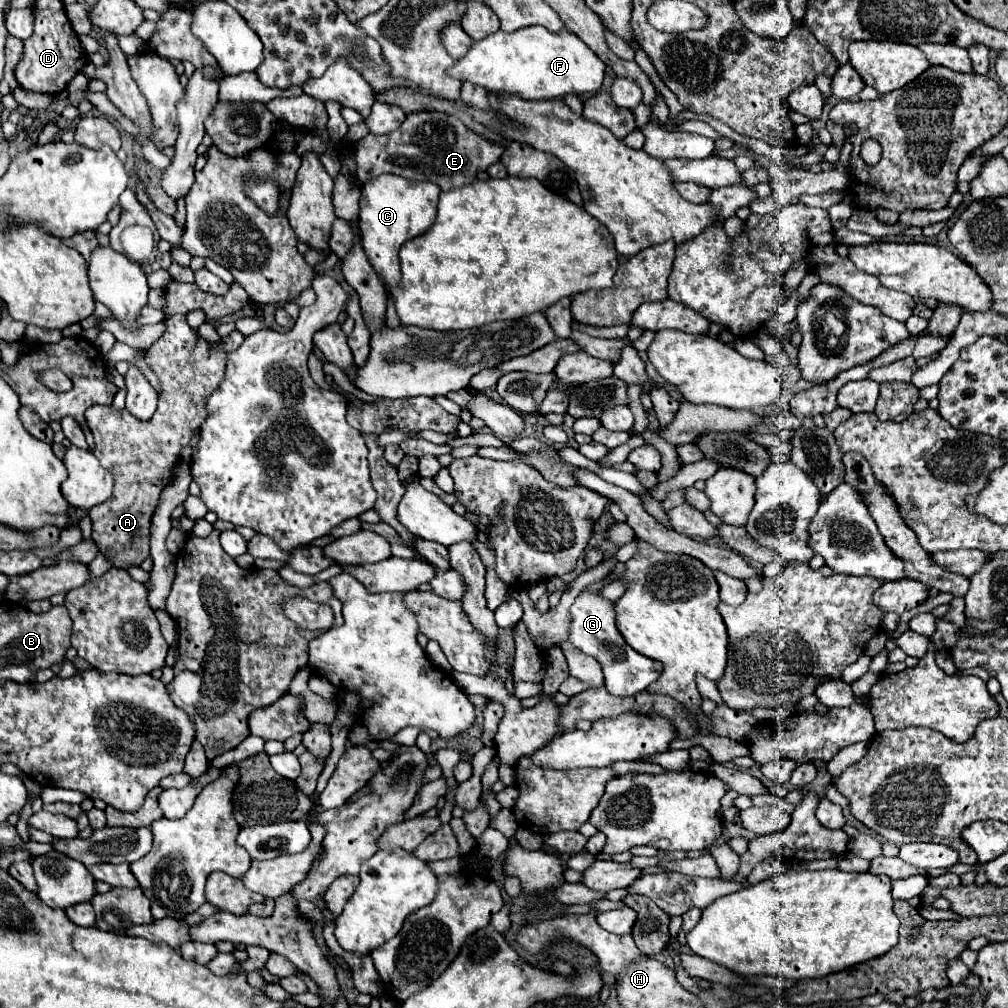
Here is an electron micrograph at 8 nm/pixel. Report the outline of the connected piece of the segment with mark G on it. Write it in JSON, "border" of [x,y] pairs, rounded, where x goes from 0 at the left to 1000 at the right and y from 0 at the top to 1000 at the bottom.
{"border":[[[575,587],[575,591],[569,595],[567,603],[567,625],[563,635],[575,643],[579,649],[589,651],[597,665],[599,665],[599,673],[601,673],[601,685],[609,690],[625,690],[625,688],[633,688],[637,685],[641,685],[655,669],[657,669],[657,661],[653,655],[647,655],[643,651],[637,651],[635,647],[631,647],[629,643],[625,643],[621,639],[621,635],[617,633],[617,629],[611,623],[609,617],[609,605],[607,605],[607,597],[593,591],[593,587]]]}

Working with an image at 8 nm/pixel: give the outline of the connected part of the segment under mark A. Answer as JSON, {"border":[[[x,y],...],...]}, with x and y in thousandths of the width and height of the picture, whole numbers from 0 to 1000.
{"border":[[[173,312],[171,315],[165,317],[165,329],[145,347],[145,361],[151,363],[151,367],[157,371],[161,379],[161,391],[157,393],[157,407],[153,409],[151,419],[139,419],[131,415],[131,411],[127,411],[125,407],[113,409],[109,403],[91,403],[85,407],[85,419],[95,438],[91,448],[113,474],[111,492],[105,498],[87,506],[87,512],[91,516],[91,536],[95,538],[99,550],[103,550],[113,563],[127,565],[129,562],[139,562],[149,552],[149,516],[155,506],[159,488],[171,476],[171,464],[175,462],[175,458],[179,458],[179,444],[188,438],[188,435],[204,415],[202,399],[222,373],[222,359],[226,349],[234,347],[240,341],[240,337],[242,337],[240,329],[232,327],[228,333],[220,337],[218,347],[212,347],[187,323],[185,313]]]}

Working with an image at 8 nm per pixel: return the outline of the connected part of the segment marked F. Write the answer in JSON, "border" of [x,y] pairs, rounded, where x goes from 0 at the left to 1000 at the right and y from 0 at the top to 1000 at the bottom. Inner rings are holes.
{"border":[[[524,26],[510,32],[486,34],[484,38],[470,42],[460,58],[456,58],[448,69],[448,77],[468,81],[482,89],[516,93],[524,99],[558,97],[560,93],[583,93],[593,91],[599,79],[599,62],[565,30],[546,32],[540,26]]]}

